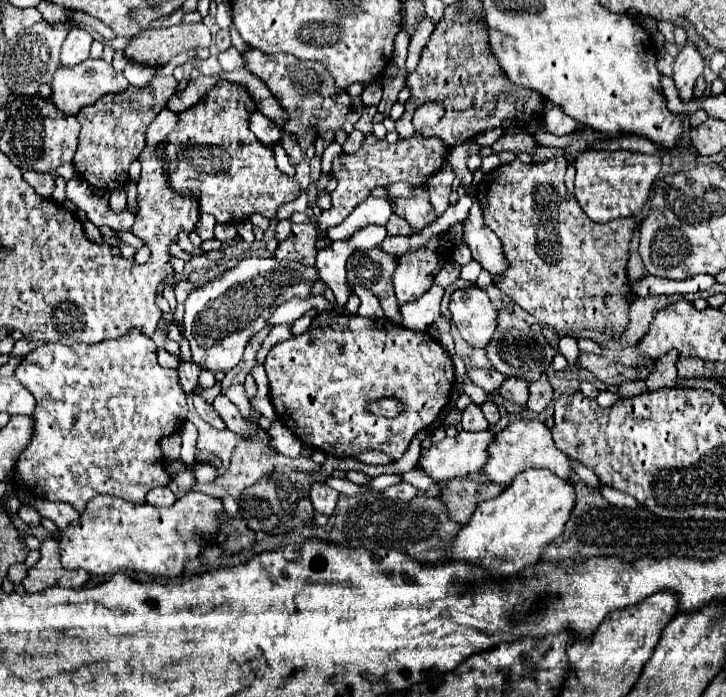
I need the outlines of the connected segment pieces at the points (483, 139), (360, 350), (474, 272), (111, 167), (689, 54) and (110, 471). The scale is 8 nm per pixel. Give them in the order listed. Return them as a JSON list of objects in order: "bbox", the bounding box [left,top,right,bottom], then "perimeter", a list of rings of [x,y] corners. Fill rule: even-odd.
[{"bbox":[473,128,503,146],"perimeter":[[[495,128],[495,130],[491,130],[491,132],[485,132],[485,134],[479,134],[473,142],[477,144],[477,146],[491,146],[499,136],[503,134],[503,128]]]},{"bbox":[263,310,455,460],"perimeter":[[[337,310],[319,312],[313,320],[313,326],[307,332],[275,344],[267,354],[263,366],[267,370],[269,396],[277,418],[303,444],[335,458],[347,458],[367,450],[379,450],[391,456],[393,460],[399,460],[409,448],[413,436],[439,418],[455,386],[455,370],[451,356],[431,334],[407,330],[405,326],[391,324],[391,320],[387,318],[367,320],[363,316],[341,314]],[[299,342],[309,342],[309,360],[307,350],[301,348]],[[379,398],[401,400],[403,412],[397,418],[381,418],[365,412],[365,406]]]},{"bbox":[461,262,481,282],"perimeter":[[[469,262],[465,266],[461,266],[461,280],[467,280],[467,282],[475,282],[477,276],[481,274],[481,266],[477,262]]]},{"bbox":[73,76,177,190],"perimeter":[[[156,76],[149,86],[135,88],[129,86],[125,92],[103,96],[95,104],[81,108],[77,120],[81,122],[79,148],[75,152],[73,164],[77,174],[95,188],[115,190],[127,182],[127,170],[131,160],[135,160],[145,148],[145,130],[153,118],[165,108],[167,100],[176,92],[177,80],[173,76]]]},{"bbox":[673,42,705,102],"perimeter":[[[687,42],[681,48],[679,56],[675,58],[675,66],[673,66],[673,80],[677,84],[677,90],[679,90],[679,96],[683,102],[691,100],[695,80],[703,74],[703,66],[705,66],[703,56],[695,48],[695,44]]]},{"bbox":[15,332,187,512],"perimeter":[[[129,332],[127,336],[121,336],[117,340],[105,340],[105,342],[99,342],[99,344],[75,344],[75,346],[43,344],[35,352],[27,354],[21,360],[21,364],[15,370],[15,376],[25,388],[29,388],[33,392],[33,396],[37,400],[37,408],[31,416],[33,418],[33,436],[31,436],[31,442],[27,444],[27,448],[21,452],[19,460],[17,460],[15,480],[29,486],[39,498],[53,500],[53,502],[63,500],[63,502],[73,504],[77,512],[83,512],[85,504],[97,494],[111,494],[111,496],[119,496],[119,498],[133,502],[133,504],[143,504],[149,490],[169,484],[171,474],[165,470],[165,460],[163,460],[163,454],[161,454],[161,448],[159,448],[159,440],[181,430],[181,426],[187,418],[187,402],[185,402],[185,394],[179,386],[177,370],[167,370],[167,368],[161,368],[157,364],[157,346],[153,344],[151,338],[143,336],[141,332]]]}]

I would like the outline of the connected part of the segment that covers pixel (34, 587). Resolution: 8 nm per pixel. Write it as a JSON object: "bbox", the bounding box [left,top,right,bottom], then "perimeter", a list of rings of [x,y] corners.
{"bbox":[21,538,81,592],"perimeter":[[[47,538],[41,544],[39,562],[33,568],[29,568],[21,584],[27,592],[43,592],[45,588],[51,588],[51,586],[81,588],[81,580],[77,580],[75,574],[77,572],[69,572],[61,568],[59,542],[55,538]]]}

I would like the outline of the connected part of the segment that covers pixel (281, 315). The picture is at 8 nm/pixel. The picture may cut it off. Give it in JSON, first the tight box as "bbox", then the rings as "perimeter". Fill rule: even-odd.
{"bbox":[267,297,318,326],"perimeter":[[[315,297],[309,299],[293,298],[285,304],[281,304],[273,314],[271,320],[267,320],[267,326],[275,326],[275,324],[287,324],[287,322],[295,322],[297,318],[301,318],[307,311],[315,308],[318,302]]]}

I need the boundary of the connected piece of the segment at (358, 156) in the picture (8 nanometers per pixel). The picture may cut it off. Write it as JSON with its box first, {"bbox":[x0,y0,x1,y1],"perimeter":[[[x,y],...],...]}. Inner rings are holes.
{"bbox":[319,134,449,230],"perimeter":[[[367,134],[361,148],[355,154],[341,154],[333,160],[333,176],[339,180],[339,186],[331,192],[333,208],[319,216],[319,228],[327,230],[331,226],[341,224],[351,210],[355,210],[363,200],[369,198],[373,188],[389,186],[395,182],[407,184],[425,184],[427,178],[441,168],[449,149],[439,138],[423,138],[413,136],[407,140],[397,140],[389,144],[387,140],[379,140],[373,134]]]}

